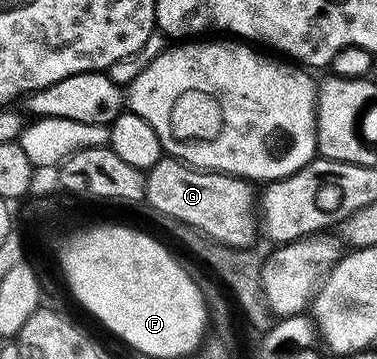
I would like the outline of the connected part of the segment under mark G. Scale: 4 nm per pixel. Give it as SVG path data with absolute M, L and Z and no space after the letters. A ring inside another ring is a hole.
M161 156L158 164L154 164L146 172L146 192L144 197L147 205L152 205L160 214L173 218L173 223L190 226L200 231L207 238L221 242L227 246L248 248L258 236L258 194L254 192L253 183L246 178L233 174L220 174L217 170L197 170L194 166L180 161L179 158Z

